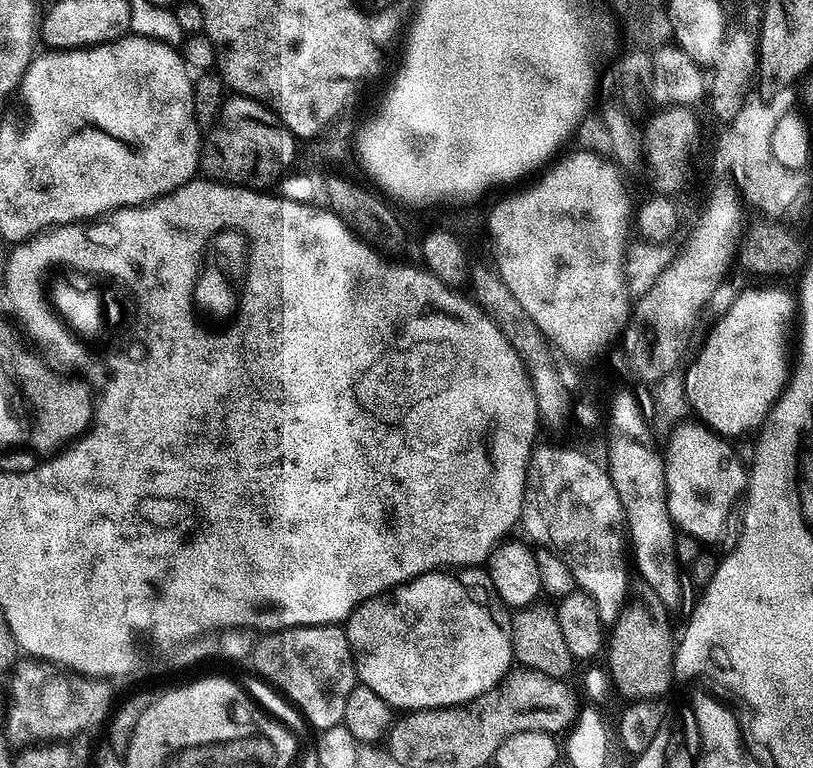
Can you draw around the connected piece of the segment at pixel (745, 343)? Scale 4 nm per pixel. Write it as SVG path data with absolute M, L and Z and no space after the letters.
M741 291L736 301L724 312L724 317L712 328L704 340L700 353L683 369L684 398L699 423L707 425L721 438L744 436L763 429L764 421L772 413L781 396L776 388L784 388L780 380L790 380L790 364L780 364L780 336L764 336L764 316L756 320L752 308L748 308L748 295Z

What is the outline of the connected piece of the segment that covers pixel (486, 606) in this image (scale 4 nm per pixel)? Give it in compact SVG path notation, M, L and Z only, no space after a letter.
M480 566L437 570L415 576L391 592L362 602L343 625L356 663L356 679L386 698L393 710L453 708L490 690L514 664L512 617Z

